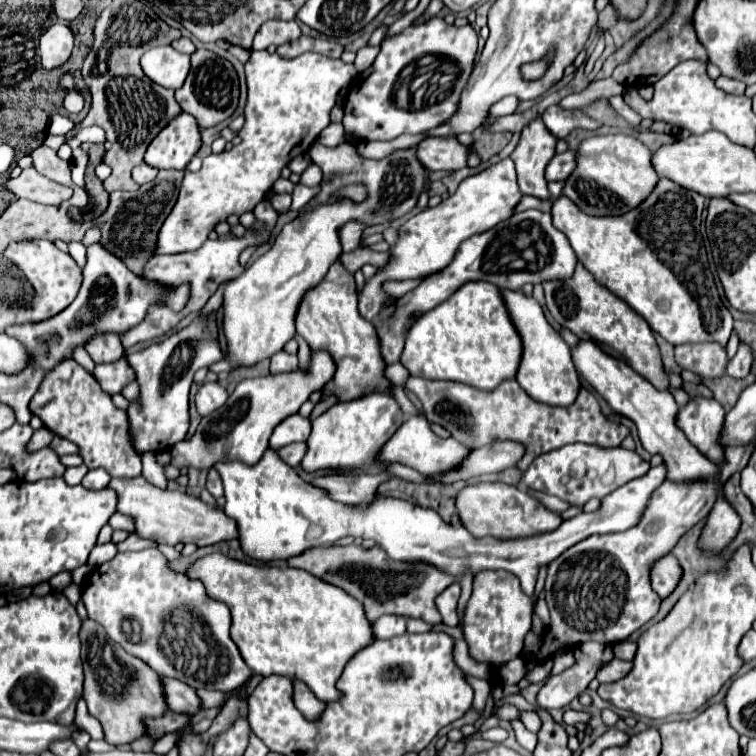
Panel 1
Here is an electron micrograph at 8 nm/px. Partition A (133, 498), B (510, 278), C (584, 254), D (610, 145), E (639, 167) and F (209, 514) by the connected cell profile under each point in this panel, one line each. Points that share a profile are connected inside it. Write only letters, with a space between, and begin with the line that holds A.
A F
B
C
D E

